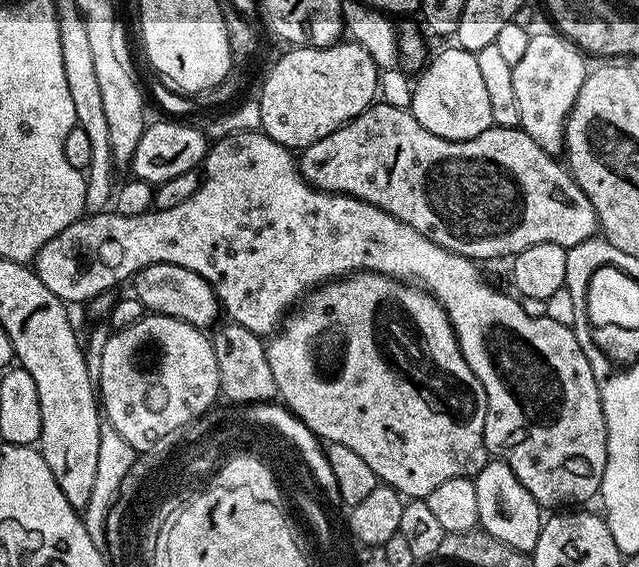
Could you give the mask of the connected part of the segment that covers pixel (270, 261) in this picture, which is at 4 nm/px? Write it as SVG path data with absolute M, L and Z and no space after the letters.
M263 130L232 132L217 139L209 147L208 154L204 158L198 190L194 190L194 194L190 198L186 198L186 202L178 202L178 206L174 206L170 210L150 210L146 214L138 214L137 216L123 216L115 210L105 210L85 215L74 221L70 226L66 226L66 230L54 234L54 238L50 238L40 247L39 252L34 257L34 271L36 277L58 299L75 306L75 304L82 303L83 300L84 303L91 302L95 296L111 293L113 291L111 288L115 284L120 284L123 280L131 281L135 273L154 263L173 263L174 266L182 266L186 270L192 270L201 275L213 288L223 315L231 323L246 326L246 330L250 330L255 336L261 338L275 333L281 327L286 313L301 297L311 292L312 289L319 288L321 284L328 283L329 280L343 278L353 272L365 271L395 276L397 280L418 282L419 287L432 293L436 297L436 301L446 310L458 346L462 350L462 358L466 358L466 366L470 366L470 370L474 370L478 382L482 382L482 390L486 390L484 447L487 455L506 462L506 466L510 466L510 470L514 470L518 482L522 482L522 486L526 486L526 490L530 490L530 494L539 502L541 509L564 510L569 506L584 506L587 505L584 503L591 496L593 499L599 493L602 486L602 474L606 474L606 418L602 414L602 398L598 394L598 382L594 382L594 370L590 370L590 362L586 358L586 354L582 354L582 346L578 346L578 338L571 327L565 321L563 324L562 321L555 320L552 316L531 316L523 308L525 305L515 295L512 295L513 297L507 296L506 293L499 292L494 285L484 281L484 276L480 273L481 265L477 261L467 260L466 257L459 256L457 252L451 252L438 246L430 238L418 234L418 230L414 230L406 222L386 214L386 210L382 210L370 202L362 202L353 196L343 196L341 192L322 192L318 188L312 187L301 174L297 157L286 146L274 142L274 138L270 138Z

